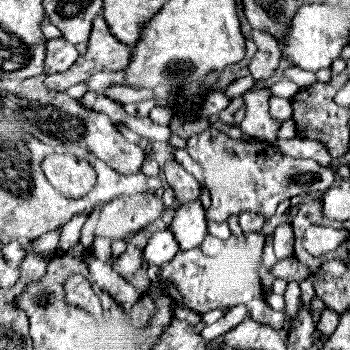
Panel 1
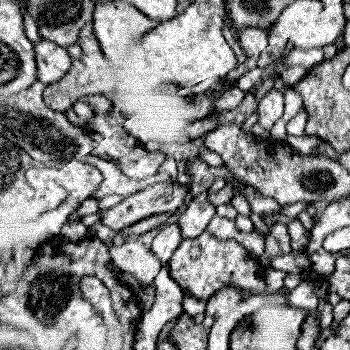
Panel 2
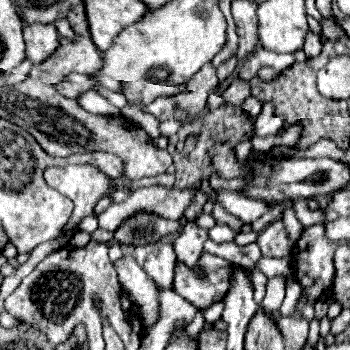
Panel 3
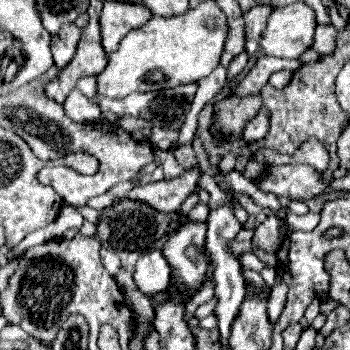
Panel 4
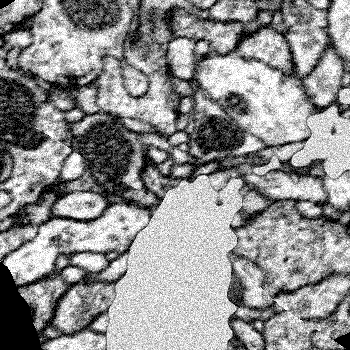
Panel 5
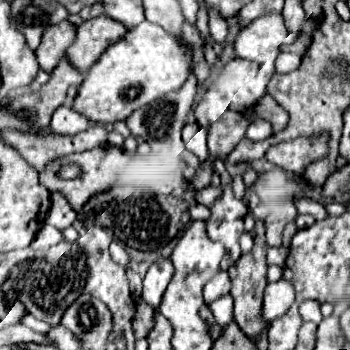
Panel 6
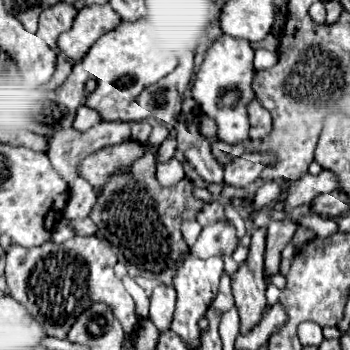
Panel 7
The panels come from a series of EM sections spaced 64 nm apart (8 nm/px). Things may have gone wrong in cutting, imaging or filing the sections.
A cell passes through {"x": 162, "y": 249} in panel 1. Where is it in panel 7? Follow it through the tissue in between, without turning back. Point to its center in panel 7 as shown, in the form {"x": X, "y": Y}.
{"x": 163, "y": 299}

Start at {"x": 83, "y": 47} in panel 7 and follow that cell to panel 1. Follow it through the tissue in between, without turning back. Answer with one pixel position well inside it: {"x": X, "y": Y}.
{"x": 127, "y": 10}

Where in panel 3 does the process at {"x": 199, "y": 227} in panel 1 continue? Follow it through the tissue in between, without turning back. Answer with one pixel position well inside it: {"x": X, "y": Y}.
{"x": 189, "y": 244}

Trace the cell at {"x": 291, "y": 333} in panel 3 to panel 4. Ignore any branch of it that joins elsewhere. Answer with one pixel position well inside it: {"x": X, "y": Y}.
{"x": 290, "y": 335}

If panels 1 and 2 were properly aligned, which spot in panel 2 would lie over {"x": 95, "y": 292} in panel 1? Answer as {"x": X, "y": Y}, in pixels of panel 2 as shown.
{"x": 103, "y": 286}

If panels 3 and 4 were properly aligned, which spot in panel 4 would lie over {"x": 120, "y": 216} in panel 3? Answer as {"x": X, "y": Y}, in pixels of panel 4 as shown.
{"x": 106, "y": 217}

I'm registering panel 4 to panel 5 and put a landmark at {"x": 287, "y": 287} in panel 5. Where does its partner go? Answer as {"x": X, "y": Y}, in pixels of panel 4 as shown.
{"x": 333, "y": 122}

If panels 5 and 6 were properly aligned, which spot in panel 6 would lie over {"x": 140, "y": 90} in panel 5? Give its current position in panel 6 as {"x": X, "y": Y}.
{"x": 80, "y": 172}

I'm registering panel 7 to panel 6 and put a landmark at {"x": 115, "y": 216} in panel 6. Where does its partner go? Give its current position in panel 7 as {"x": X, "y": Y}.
{"x": 119, "y": 231}

